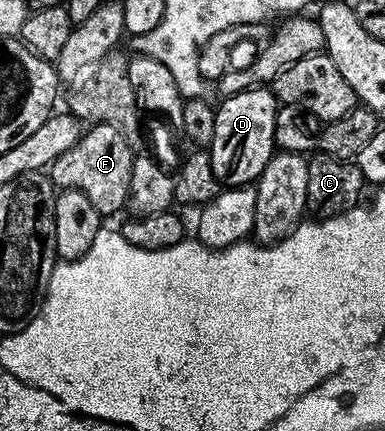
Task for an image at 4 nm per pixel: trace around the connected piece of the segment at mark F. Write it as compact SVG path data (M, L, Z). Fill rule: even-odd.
M94 124L82 132L71 151L63 151L63 155L53 160L47 172L53 178L54 186L83 191L83 195L91 199L91 203L102 215L109 215L126 208L134 156L116 126Z

